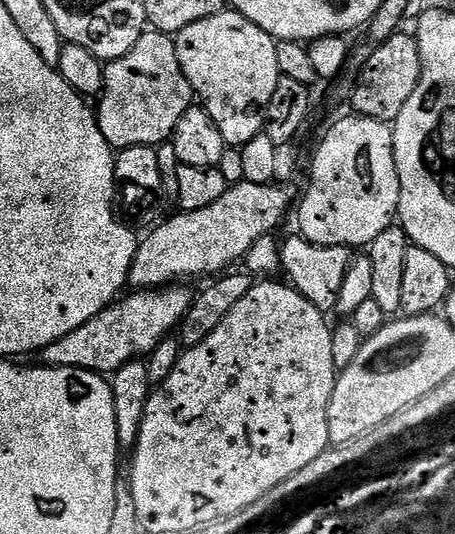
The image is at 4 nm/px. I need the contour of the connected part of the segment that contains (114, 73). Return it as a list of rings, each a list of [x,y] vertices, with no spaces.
[[[146,30],[123,58],[105,64],[105,87],[96,105],[97,125],[114,150],[131,146],[160,146],[172,137],[179,118],[194,107],[195,93],[179,66],[174,37]]]

